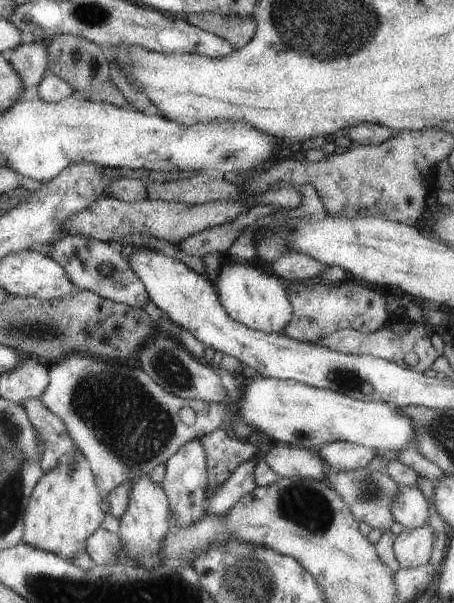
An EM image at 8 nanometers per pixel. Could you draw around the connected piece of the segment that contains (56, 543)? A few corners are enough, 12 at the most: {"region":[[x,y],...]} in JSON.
{"region":[[76,448],[34,486],[22,542],[86,552],[105,512]]}

